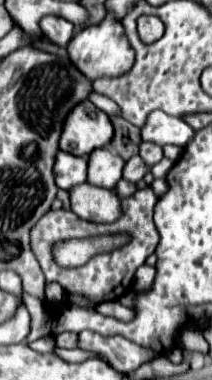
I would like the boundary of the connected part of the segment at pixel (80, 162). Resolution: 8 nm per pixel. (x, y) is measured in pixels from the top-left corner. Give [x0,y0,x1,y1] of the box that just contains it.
[54,150,88,192]

